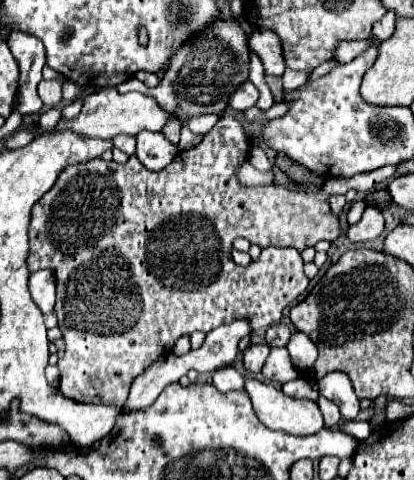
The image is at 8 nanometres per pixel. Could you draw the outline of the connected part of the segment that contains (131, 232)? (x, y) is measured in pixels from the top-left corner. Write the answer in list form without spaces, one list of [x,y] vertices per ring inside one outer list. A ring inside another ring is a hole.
[[[224,115],[216,127],[206,133],[204,141],[188,151],[180,151],[174,161],[170,165],[166,165],[166,169],[162,171],[148,171],[136,155],[132,155],[126,163],[116,163],[116,161],[104,161],[104,159],[92,159],[80,165],[72,165],[68,169],[64,169],[58,177],[58,181],[54,183],[54,187],[32,207],[32,221],[30,221],[30,229],[28,229],[28,237],[30,237],[30,251],[28,251],[28,269],[54,269],[56,273],[56,317],[58,317],[58,327],[62,329],[62,337],[66,341],[66,349],[64,349],[64,357],[62,361],[58,361],[58,369],[60,369],[60,385],[58,389],[62,391],[62,395],[66,395],[68,399],[74,401],[84,401],[84,403],[106,403],[106,405],[116,405],[122,407],[128,399],[128,391],[132,381],[146,369],[150,367],[158,357],[166,355],[172,351],[174,343],[178,337],[182,335],[190,335],[194,331],[212,331],[224,323],[232,323],[240,317],[248,317],[252,323],[252,329],[258,331],[262,327],[270,327],[274,323],[280,321],[284,307],[288,307],[296,297],[300,297],[306,287],[308,287],[308,277],[302,271],[302,257],[298,251],[304,251],[306,247],[314,247],[318,241],[326,239],[326,241],[336,241],[340,237],[340,221],[336,215],[332,215],[328,199],[332,195],[342,195],[350,189],[356,191],[370,191],[374,185],[378,185],[380,181],[386,181],[390,177],[394,177],[396,167],[388,165],[388,167],[380,167],[376,171],[370,173],[360,173],[354,175],[350,179],[344,177],[330,177],[324,181],[324,185],[320,187],[320,191],[298,191],[298,189],[286,189],[282,185],[260,185],[260,187],[244,187],[238,183],[236,179],[236,165],[242,163],[246,159],[250,151],[250,141],[248,135],[244,131],[244,127],[230,115]],[[236,237],[246,237],[250,243],[256,243],[258,247],[268,247],[264,249],[262,257],[252,261],[246,267],[238,267],[232,261],[232,243]]]

